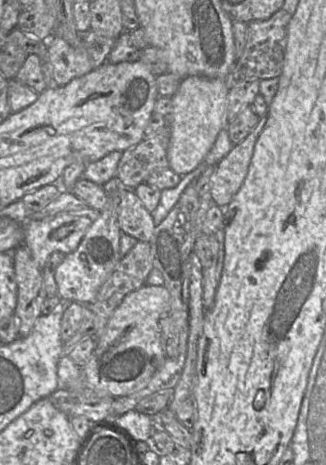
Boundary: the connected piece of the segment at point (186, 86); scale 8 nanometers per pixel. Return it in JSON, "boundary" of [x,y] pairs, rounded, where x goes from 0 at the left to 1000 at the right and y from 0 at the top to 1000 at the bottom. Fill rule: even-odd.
{"boundary":[[[577,163],[552,172],[528,206],[528,237],[512,252],[521,297],[512,320],[518,361],[546,376],[601,363],[656,312],[678,280],[693,280],[699,256],[699,185],[690,170]]]}

